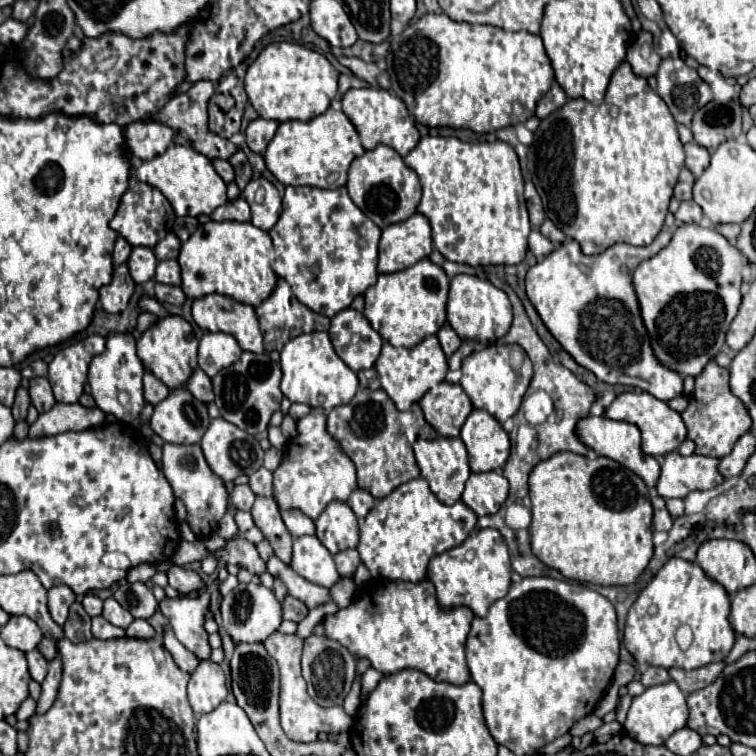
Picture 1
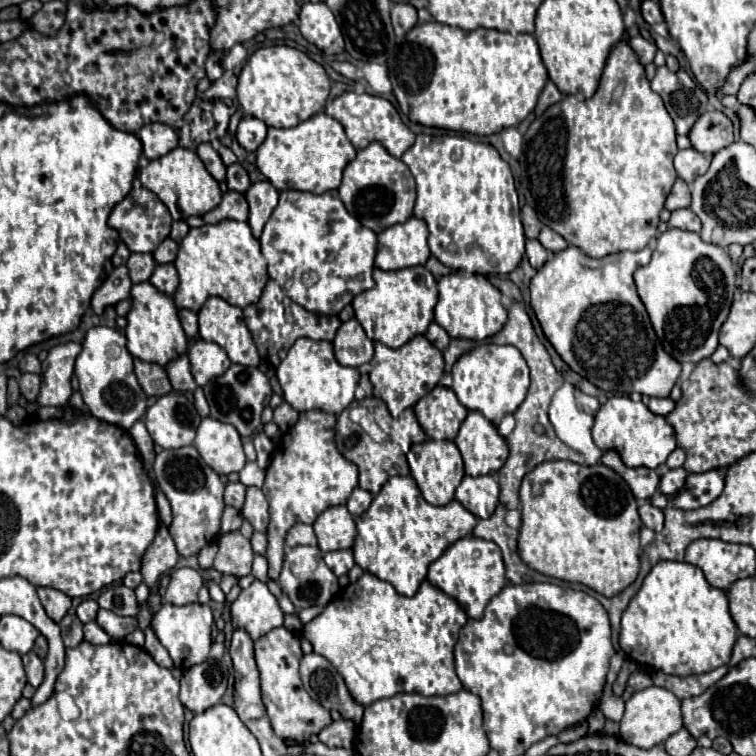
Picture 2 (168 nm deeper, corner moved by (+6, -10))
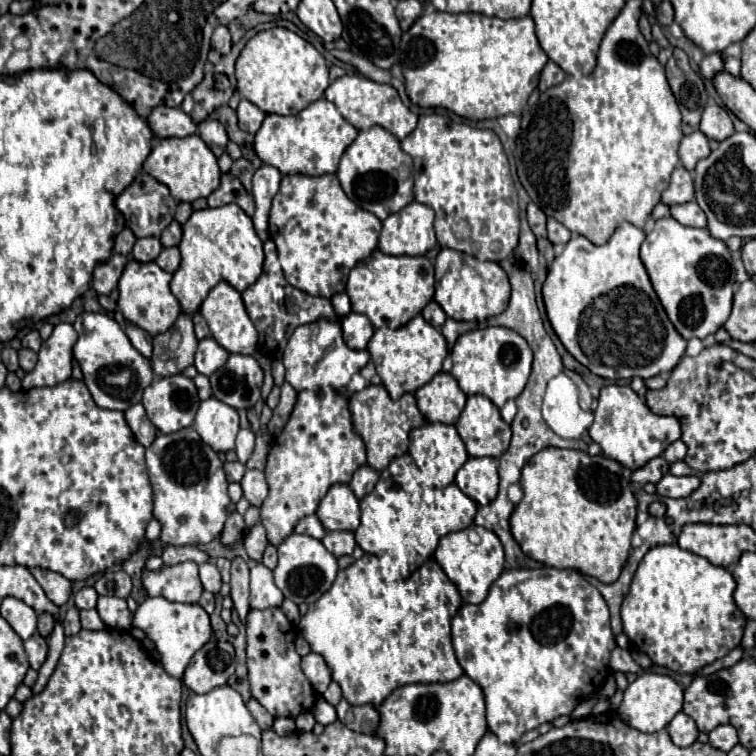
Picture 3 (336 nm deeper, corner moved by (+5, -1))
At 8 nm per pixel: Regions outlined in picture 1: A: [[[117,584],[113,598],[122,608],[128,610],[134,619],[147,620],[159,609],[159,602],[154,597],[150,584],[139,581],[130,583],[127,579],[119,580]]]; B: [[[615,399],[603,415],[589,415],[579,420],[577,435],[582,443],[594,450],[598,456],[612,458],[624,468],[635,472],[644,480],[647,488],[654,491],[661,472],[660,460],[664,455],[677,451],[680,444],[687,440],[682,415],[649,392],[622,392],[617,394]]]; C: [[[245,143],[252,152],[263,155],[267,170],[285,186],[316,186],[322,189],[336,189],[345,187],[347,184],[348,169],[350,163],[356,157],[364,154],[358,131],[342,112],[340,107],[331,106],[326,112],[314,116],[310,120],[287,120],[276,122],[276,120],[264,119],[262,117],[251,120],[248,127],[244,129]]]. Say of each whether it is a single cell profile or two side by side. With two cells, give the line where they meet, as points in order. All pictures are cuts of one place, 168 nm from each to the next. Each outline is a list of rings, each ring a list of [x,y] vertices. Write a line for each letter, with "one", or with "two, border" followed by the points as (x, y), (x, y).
A: one
B: two, border (603, 414), (611, 419), (633, 423), (639, 431), (640, 448), (647, 455), (659, 460)
C: two, border (278, 123), (270, 139), (263, 154)

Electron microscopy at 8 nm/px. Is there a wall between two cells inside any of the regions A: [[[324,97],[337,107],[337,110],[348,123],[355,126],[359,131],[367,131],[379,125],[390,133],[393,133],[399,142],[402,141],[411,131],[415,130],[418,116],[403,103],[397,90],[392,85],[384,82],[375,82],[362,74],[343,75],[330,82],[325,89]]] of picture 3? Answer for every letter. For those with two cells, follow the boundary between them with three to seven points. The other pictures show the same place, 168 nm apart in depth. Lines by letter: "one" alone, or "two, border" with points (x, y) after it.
A: one

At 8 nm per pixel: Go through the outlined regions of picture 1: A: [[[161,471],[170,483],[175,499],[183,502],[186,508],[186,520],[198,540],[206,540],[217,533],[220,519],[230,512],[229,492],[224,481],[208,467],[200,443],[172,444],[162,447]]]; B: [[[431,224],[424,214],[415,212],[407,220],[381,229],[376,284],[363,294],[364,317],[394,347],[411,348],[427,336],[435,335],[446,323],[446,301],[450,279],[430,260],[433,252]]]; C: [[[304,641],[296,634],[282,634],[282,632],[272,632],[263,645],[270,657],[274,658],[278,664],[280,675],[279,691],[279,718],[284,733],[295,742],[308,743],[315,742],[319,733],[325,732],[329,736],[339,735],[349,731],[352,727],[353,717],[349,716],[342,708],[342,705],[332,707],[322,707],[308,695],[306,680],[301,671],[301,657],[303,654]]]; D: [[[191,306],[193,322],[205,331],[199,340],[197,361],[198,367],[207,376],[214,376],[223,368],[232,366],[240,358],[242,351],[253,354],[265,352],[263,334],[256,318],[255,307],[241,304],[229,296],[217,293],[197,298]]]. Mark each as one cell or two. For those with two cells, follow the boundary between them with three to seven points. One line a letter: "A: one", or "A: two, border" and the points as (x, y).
A: one
B: two, border (429, 257), (423, 257), (398, 271), (379, 273)
C: one
D: two, border (205, 331), (224, 331), (230, 334), (242, 350)

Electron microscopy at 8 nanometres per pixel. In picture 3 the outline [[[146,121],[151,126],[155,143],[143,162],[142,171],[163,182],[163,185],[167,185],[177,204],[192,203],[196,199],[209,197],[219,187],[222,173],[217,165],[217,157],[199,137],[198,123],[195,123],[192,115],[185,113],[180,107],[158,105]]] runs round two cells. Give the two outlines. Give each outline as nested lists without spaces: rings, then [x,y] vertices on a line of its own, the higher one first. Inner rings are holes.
[[[158,105],[146,121],[151,126],[155,139],[198,134],[198,123],[195,123],[192,115],[185,113],[180,107]]]
[[[198,134],[188,137],[167,137],[155,139],[152,150],[143,162],[142,171],[163,182],[170,189],[171,196],[179,202],[195,202],[196,199],[206,198],[219,187],[221,171],[218,159],[207,147]]]

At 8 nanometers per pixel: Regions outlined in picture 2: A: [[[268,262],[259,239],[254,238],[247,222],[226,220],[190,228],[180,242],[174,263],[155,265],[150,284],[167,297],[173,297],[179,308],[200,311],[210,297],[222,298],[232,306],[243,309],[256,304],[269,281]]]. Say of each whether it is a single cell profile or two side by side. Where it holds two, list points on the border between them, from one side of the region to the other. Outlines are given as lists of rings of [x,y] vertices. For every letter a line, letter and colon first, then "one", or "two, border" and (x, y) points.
A: two, border (173, 263), (178, 276), (173, 297)

